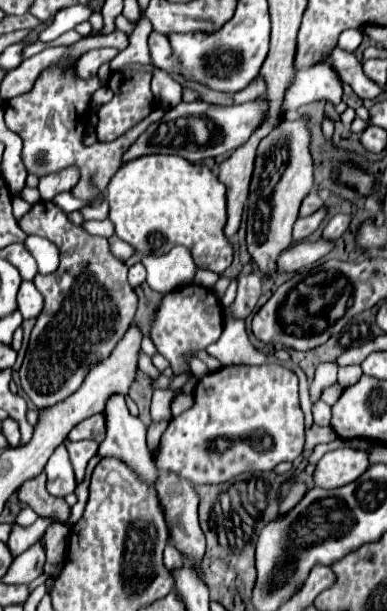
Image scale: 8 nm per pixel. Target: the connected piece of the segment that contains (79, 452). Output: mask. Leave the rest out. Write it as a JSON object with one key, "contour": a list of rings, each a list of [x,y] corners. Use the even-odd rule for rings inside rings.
{"contour":[[[65,439],[65,447],[71,455],[71,463],[73,463],[73,469],[75,469],[75,477],[77,477],[77,483],[83,481],[85,477],[85,467],[89,463],[89,459],[95,455],[97,451],[97,443],[93,441],[71,441],[71,439]]]}

